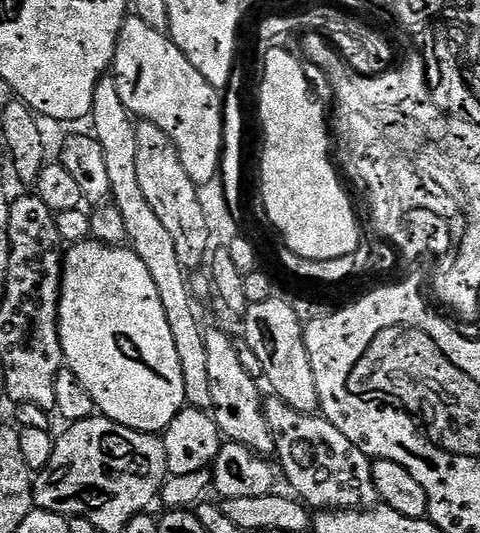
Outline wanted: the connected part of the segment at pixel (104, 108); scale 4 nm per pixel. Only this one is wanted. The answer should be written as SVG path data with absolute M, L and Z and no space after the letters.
M106 74L95 86L95 98L91 102L88 119L93 120L91 135L99 142L99 146L103 146L107 175L111 181L111 202L119 210L119 214L123 214L128 247L133 249L136 256L143 258L143 266L151 270L151 278L154 279L156 289L159 290L160 301L163 302L164 313L167 314L167 322L175 340L175 348L183 371L186 403L192 408L210 411L213 399L208 377L204 331L202 325L199 326L191 304L191 290L188 279L185 280L187 270L179 262L171 233L165 229L163 222L159 222L159 217L155 214L155 210L151 210L147 198L143 198L143 190L139 186L135 166L135 157L139 151L135 142L137 124L134 116L127 110L127 106L123 106L123 98L119 98L116 76Z

